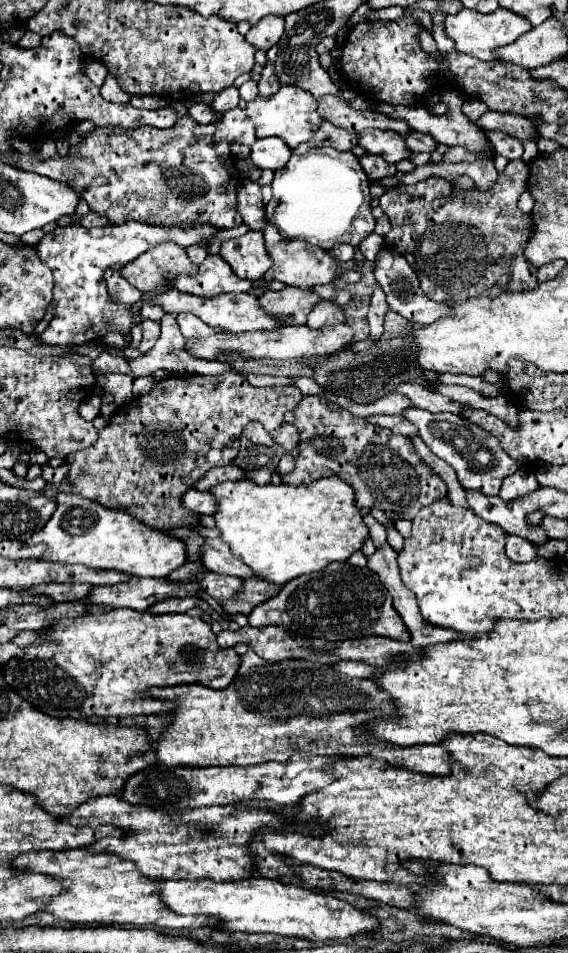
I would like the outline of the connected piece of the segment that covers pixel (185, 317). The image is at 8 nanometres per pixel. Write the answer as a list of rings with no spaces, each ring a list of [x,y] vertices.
[[[179,314],[179,328],[181,334],[185,338],[207,338],[211,334],[219,334],[219,332],[227,332],[227,330],[219,330],[219,328],[211,328],[205,322],[201,322],[197,316],[193,314]]]

